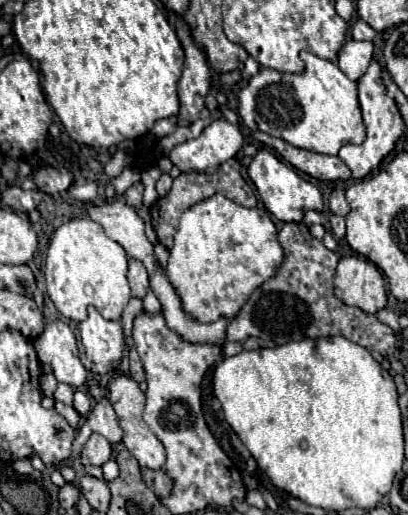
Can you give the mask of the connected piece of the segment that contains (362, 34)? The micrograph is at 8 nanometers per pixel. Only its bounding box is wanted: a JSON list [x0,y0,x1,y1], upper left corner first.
[351,21,375,41]

